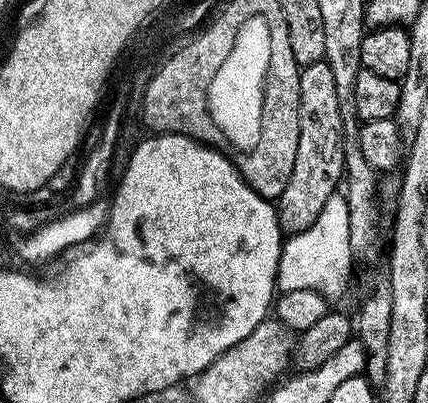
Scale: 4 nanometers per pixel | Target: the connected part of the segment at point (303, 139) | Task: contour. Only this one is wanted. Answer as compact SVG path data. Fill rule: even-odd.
M326 62L314 63L302 68L299 73L297 161L293 161L293 177L289 177L285 193L281 193L275 203L283 233L292 235L304 232L313 225L329 197L336 194L343 178L343 127L336 82Z

